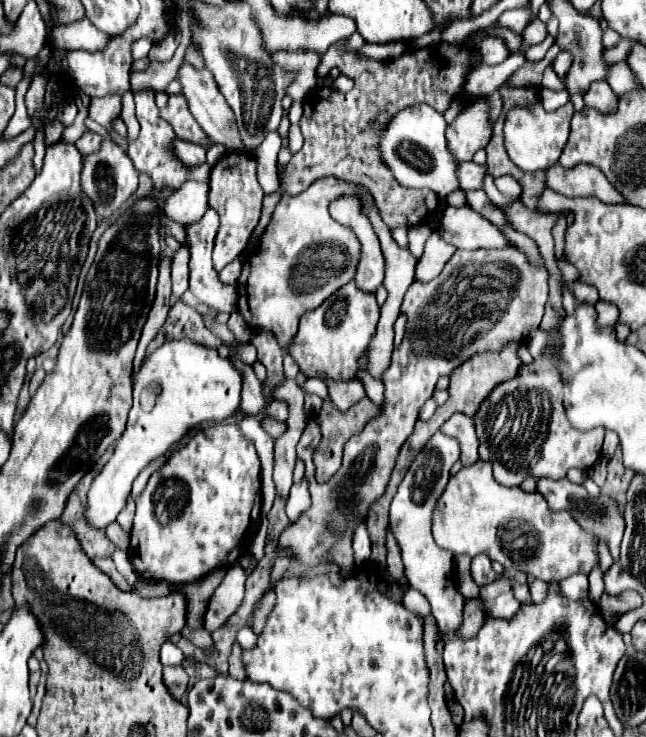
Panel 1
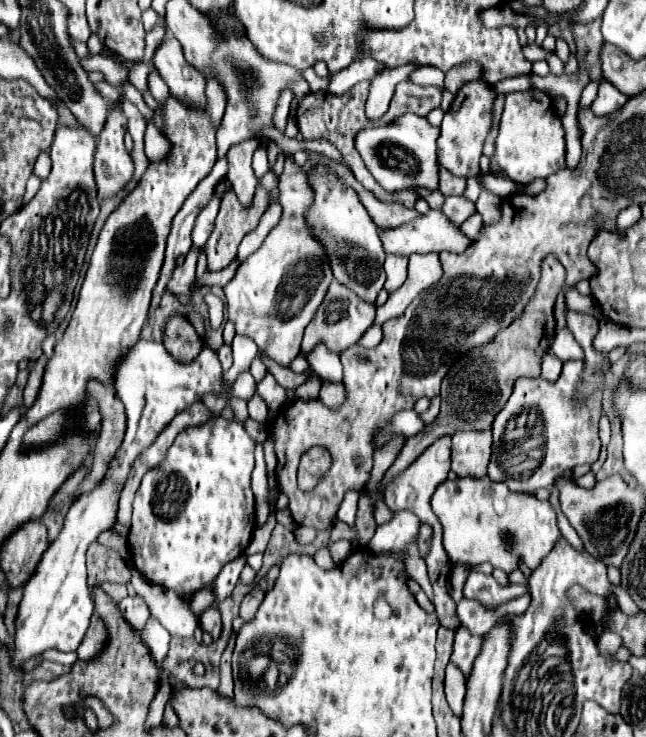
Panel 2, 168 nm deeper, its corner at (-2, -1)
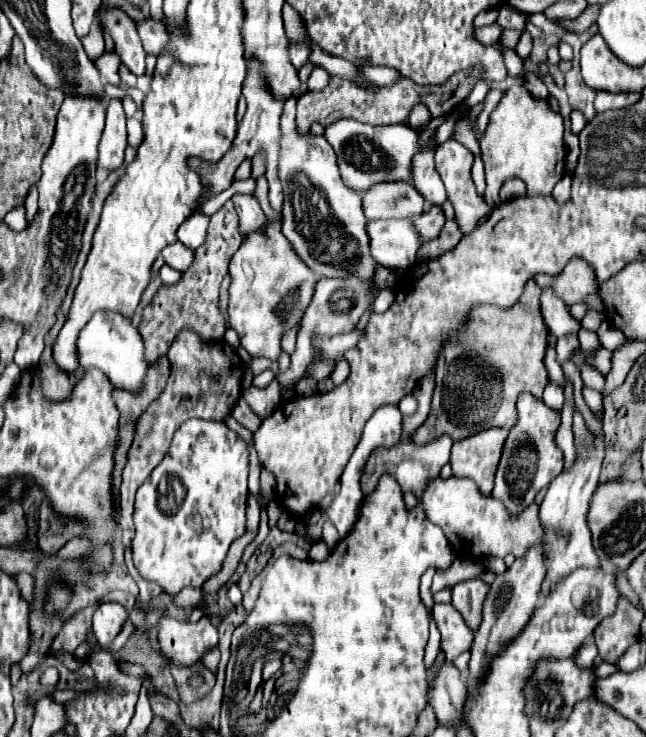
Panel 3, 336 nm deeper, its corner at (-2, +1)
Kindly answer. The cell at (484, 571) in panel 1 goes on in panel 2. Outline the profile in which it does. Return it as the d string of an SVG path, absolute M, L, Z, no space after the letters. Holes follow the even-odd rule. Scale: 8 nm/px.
M474 570L470 572L470 576L466 580L466 586L464 586L464 596L466 598L476 598L476 600L480 600L482 604L488 604L488 606L508 602L512 598L518 598L524 592L526 592L526 588L520 586L520 584L504 588L492 576L482 574L482 572L474 572Z

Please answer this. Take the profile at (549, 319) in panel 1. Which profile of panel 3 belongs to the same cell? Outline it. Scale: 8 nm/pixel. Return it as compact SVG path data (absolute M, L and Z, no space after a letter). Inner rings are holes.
M520 394L518 398L518 422L516 426L510 430L510 436L506 440L506 448L500 460L500 468L496 474L496 482L494 482L494 490L492 496L500 502L504 502L506 510L516 516L520 514L526 506L530 506L534 502L534 496L552 482L552 478L556 478L562 468L564 468L564 454L562 450L556 446L556 430L560 426L560 414L554 412L552 408L548 408L544 402L540 402L538 398L534 398L532 394ZM528 446L530 450L536 452L534 456L520 456L518 448Z

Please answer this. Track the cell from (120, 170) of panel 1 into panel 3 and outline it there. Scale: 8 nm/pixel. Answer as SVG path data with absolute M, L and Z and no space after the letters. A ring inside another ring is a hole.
M110 100L106 114L106 128L100 140L98 166L108 170L120 168L124 162L124 150L126 150L126 116L122 110L122 102Z

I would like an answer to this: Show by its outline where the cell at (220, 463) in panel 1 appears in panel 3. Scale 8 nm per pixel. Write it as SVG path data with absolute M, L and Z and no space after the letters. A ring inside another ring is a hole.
M198 418L184 422L176 430L168 454L136 494L136 536L132 540L132 558L140 576L158 582L170 596L178 594L186 586L202 588L202 584L222 568L230 544L246 530L246 480L248 450L236 432L232 432L224 422L208 422Z

